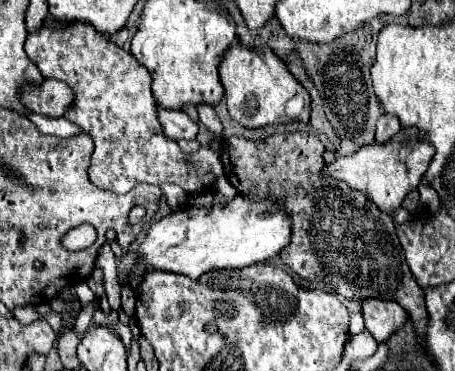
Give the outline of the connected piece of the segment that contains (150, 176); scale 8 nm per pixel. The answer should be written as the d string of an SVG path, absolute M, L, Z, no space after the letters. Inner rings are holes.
M72 22L62 28L42 26L26 36L24 50L28 58L38 66L44 78L64 80L74 90L76 100L64 118L78 124L86 134L92 136L96 148L92 154L92 164L88 168L88 174L90 180L100 188L110 190L114 194L126 194L130 192L130 188L134 188L134 184L140 182L148 182L148 184L170 182L170 184L178 184L186 194L194 194L208 190L224 174L220 154L204 146L194 154L186 154L180 150L180 146L174 140L162 136L164 132L162 132L162 124L158 122L158 106L152 96L150 74L142 64L138 64L138 60L134 60L130 52L110 42L90 22Z

